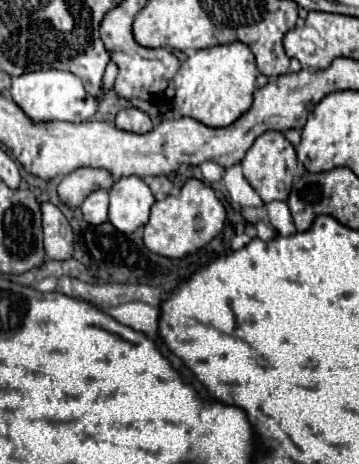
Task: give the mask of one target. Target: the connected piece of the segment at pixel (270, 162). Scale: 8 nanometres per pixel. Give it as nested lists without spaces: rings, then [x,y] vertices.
[[[267,130],[265,134],[261,134],[253,146],[247,150],[245,158],[241,160],[241,168],[243,168],[243,174],[247,178],[247,182],[251,184],[251,188],[259,194],[259,198],[269,204],[273,200],[287,200],[289,192],[291,192],[291,186],[293,186],[293,180],[299,172],[299,162],[297,162],[297,154],[295,154],[295,148],[291,146],[291,142],[283,136],[283,132],[277,132],[277,130]]]

